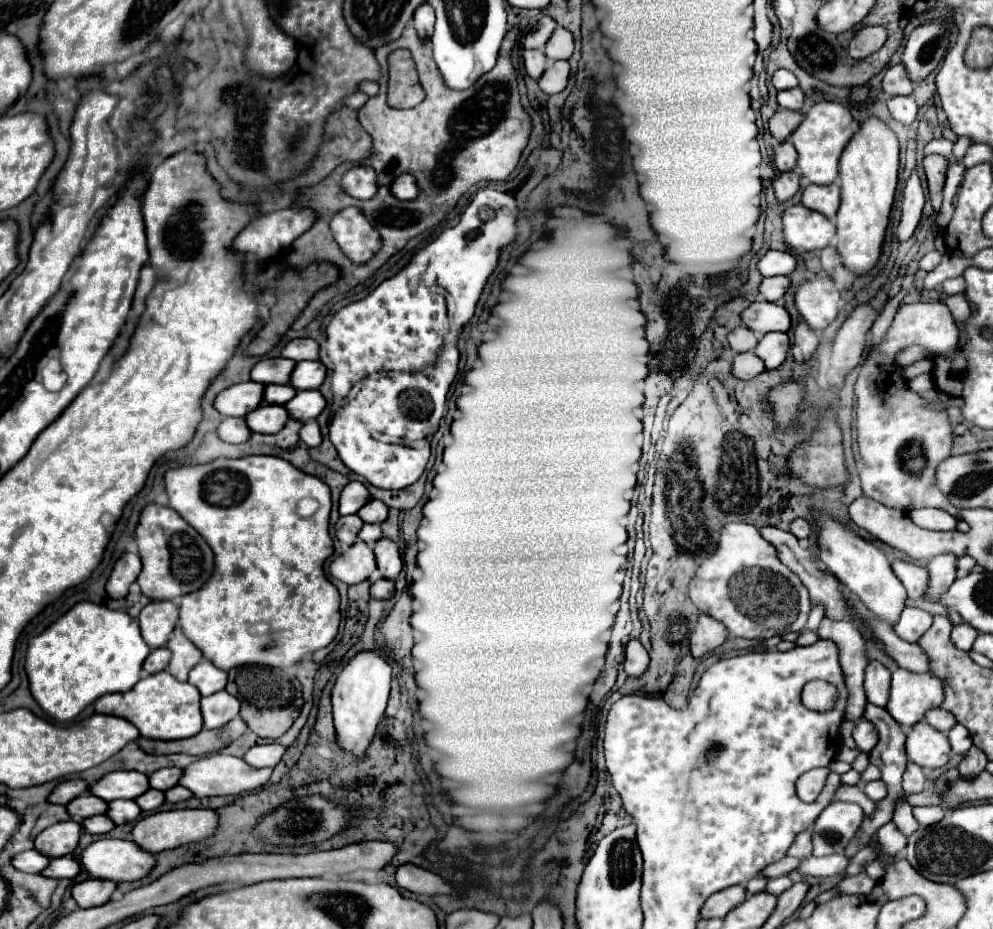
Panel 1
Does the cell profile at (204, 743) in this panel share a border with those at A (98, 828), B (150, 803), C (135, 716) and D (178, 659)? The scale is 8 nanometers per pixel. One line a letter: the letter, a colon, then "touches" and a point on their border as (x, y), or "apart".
A: apart
B: apart
C: touches (171, 739)
D: apart

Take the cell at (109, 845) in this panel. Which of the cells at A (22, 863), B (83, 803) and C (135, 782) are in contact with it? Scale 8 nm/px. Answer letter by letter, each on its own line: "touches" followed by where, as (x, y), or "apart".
A: apart
B: apart
C: apart

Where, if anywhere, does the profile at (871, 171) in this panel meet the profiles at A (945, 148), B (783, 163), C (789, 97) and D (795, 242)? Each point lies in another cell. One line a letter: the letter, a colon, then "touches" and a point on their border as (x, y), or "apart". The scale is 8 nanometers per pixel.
A: apart
B: apart
C: apart
D: touches (835, 232)

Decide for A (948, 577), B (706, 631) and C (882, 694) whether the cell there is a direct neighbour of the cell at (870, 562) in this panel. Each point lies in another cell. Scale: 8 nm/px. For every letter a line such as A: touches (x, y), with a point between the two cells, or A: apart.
A: apart
B: apart
C: apart

